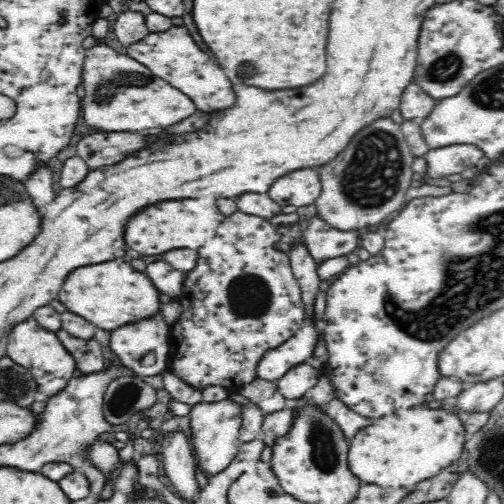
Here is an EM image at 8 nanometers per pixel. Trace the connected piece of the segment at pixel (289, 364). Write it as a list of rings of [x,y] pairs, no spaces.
[[[306,316],[305,324],[292,339],[262,356],[257,365],[257,376],[268,381],[278,380],[293,367],[310,360],[317,342],[317,329]]]

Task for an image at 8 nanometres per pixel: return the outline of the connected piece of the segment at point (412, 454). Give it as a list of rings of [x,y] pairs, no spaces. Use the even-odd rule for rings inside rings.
[[[415,406],[397,409],[392,415],[373,420],[348,440],[347,462],[362,484],[398,489],[415,486],[450,467],[462,454],[466,432],[452,410]]]

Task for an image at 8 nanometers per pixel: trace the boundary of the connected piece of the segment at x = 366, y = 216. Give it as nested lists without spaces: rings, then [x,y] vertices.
[[[390,116],[382,117],[356,132],[352,136],[352,140],[346,144],[346,148],[336,158],[316,167],[322,185],[320,196],[315,200],[317,216],[338,230],[358,228],[364,231],[367,227],[382,222],[386,216],[396,213],[405,206],[406,190],[416,183],[415,172],[412,169],[415,156],[410,150],[410,145],[406,142],[400,124],[394,122]]]

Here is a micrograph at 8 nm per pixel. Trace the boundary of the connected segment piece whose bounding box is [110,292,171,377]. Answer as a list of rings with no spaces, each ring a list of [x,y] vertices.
[[[160,292],[160,310],[148,318],[136,320],[117,330],[112,330],[110,348],[116,353],[124,367],[136,372],[138,376],[154,376],[168,368],[169,352],[171,351],[170,326],[164,320],[161,306],[170,300],[171,296]]]

